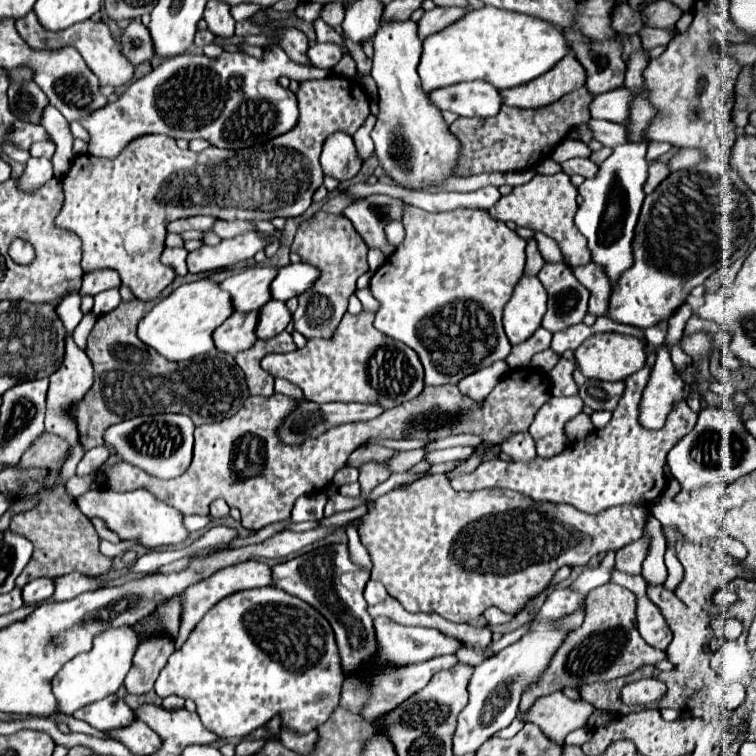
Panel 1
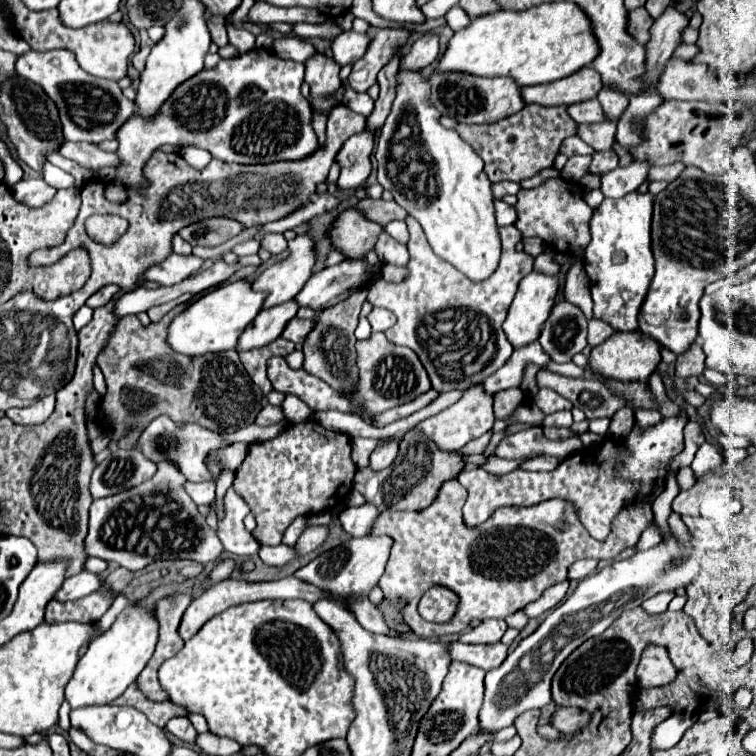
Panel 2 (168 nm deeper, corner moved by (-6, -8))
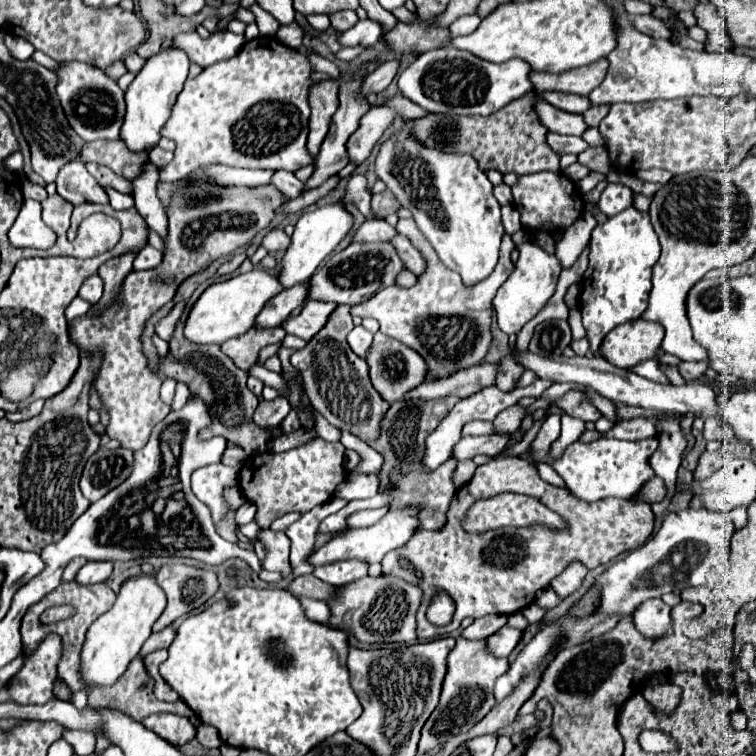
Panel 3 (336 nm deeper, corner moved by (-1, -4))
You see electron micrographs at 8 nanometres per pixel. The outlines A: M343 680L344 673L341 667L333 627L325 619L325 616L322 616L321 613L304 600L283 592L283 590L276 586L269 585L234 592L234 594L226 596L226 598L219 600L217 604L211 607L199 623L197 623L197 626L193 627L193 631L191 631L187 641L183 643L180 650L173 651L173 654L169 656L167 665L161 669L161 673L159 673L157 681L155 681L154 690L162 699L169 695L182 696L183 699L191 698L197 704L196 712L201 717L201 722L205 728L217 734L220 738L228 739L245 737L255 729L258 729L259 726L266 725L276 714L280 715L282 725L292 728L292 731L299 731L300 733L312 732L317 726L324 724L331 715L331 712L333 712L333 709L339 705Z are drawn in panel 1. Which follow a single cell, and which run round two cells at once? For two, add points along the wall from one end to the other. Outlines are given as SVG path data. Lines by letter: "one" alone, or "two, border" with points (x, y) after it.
A: one

